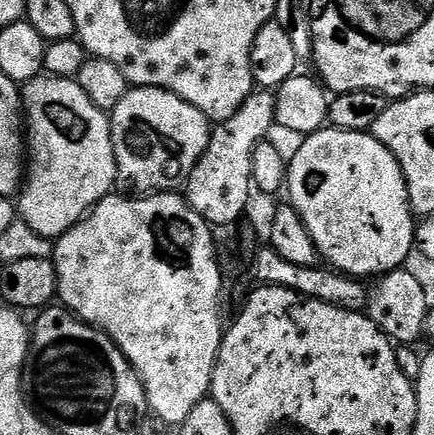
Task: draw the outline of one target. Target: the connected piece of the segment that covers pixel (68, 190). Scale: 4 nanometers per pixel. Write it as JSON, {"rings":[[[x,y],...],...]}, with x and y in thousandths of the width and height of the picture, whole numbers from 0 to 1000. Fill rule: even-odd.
{"rings":[[[92,175],[81,186],[58,189],[48,216],[55,278],[65,290],[65,386],[37,453],[37,478],[46,506],[83,538],[131,549],[187,508],[228,462],[256,451],[265,432],[272,395],[253,317],[253,271],[194,218],[177,184],[157,177]]]}

